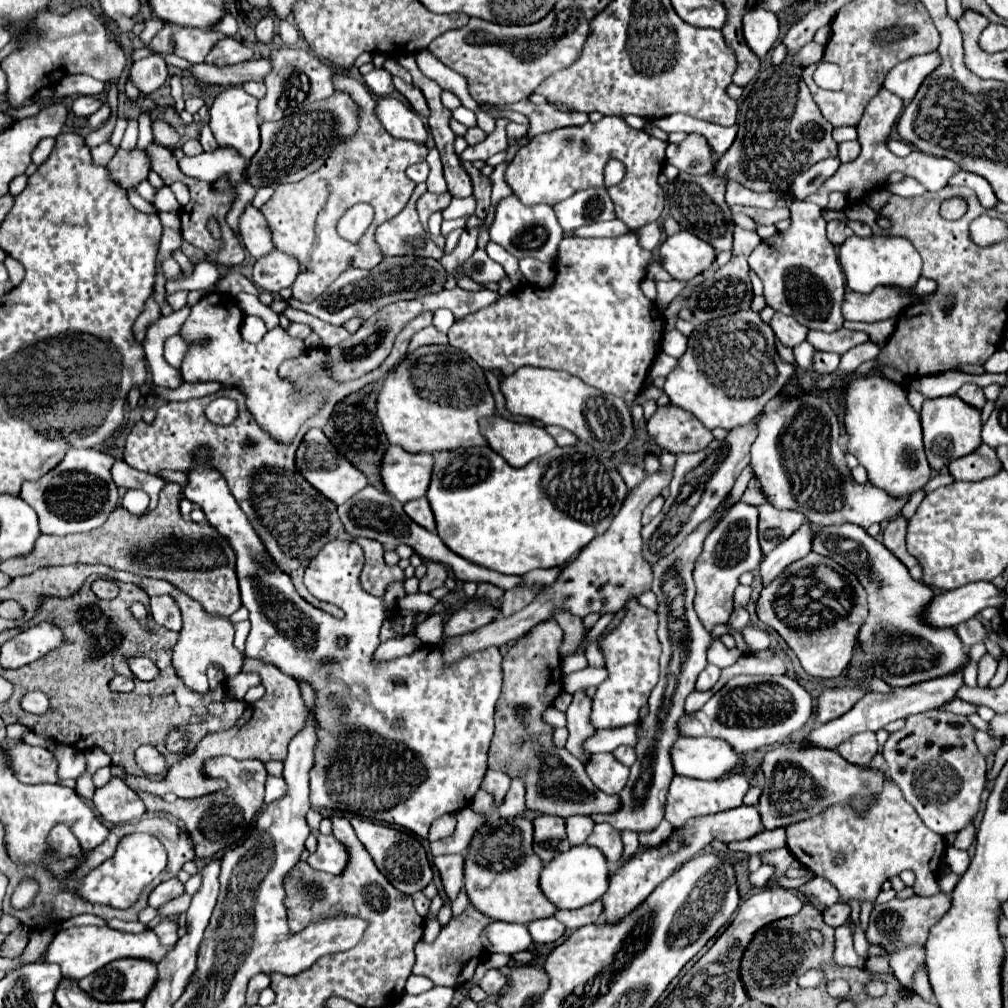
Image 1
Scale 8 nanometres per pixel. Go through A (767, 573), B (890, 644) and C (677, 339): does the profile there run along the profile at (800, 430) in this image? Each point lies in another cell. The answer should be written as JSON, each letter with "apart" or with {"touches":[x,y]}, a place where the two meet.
{"A":{"touches":[811,523]},"B":{"touches":[842,524]},"C":"apart"}

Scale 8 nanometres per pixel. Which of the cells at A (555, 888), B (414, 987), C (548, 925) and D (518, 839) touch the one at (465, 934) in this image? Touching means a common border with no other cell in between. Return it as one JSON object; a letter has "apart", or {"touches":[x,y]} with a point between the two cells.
{"A":"apart","B":{"touches":[424,976]},"C":"apart","D":{"touches":[481,912]}}

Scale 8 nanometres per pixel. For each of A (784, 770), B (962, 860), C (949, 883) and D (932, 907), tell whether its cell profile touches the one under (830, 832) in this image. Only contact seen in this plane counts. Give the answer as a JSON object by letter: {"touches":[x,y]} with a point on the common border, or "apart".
{"A":{"touches":[840,802]},"B":{"touches":[944,852]},"C":{"touches":[937,883]},"D":{"touches":[927,895]}}

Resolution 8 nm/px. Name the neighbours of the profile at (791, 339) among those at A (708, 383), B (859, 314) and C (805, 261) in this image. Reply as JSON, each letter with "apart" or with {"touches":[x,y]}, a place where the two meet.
{"A":{"touches":[773,331]},"B":"apart","C":{"touches":[794,318]}}

